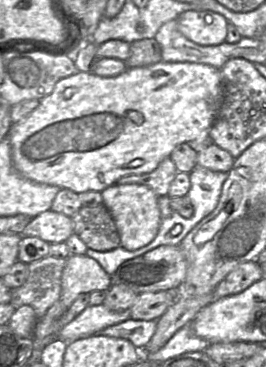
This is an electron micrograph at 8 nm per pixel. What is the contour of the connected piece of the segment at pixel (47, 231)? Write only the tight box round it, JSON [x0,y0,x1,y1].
[22,209,73,243]

